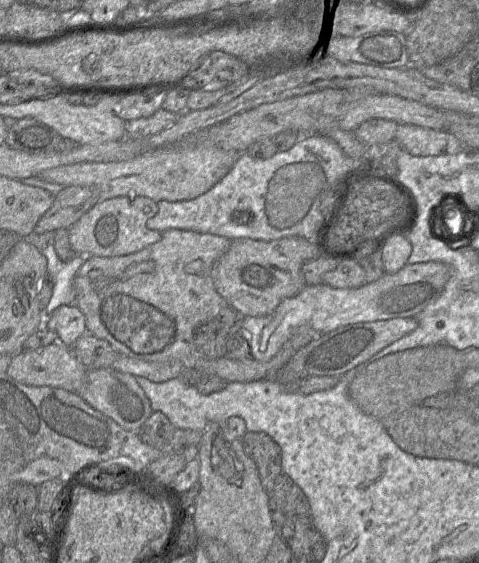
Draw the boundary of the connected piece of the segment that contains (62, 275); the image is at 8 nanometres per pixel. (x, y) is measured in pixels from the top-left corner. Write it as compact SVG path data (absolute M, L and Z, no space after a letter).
M49 244L41 252L47 258L48 277L53 287L52 297L44 311L45 315L49 315L62 305L75 303L76 292L73 287L73 279L87 257L77 254L71 261L62 261L54 244Z

